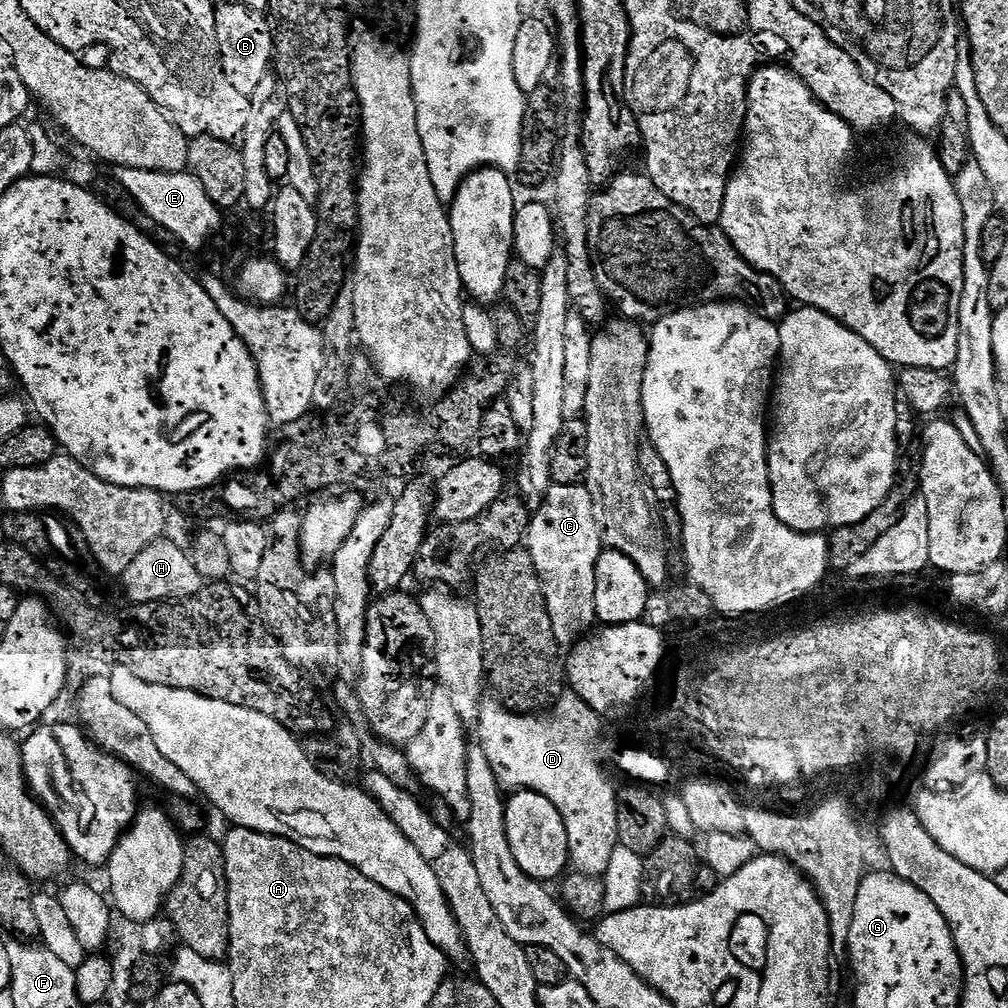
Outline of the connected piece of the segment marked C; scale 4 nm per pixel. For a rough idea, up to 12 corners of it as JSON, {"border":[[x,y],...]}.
{"border":[[583,483],[553,484],[526,551],[554,638],[597,623],[602,551]]}

